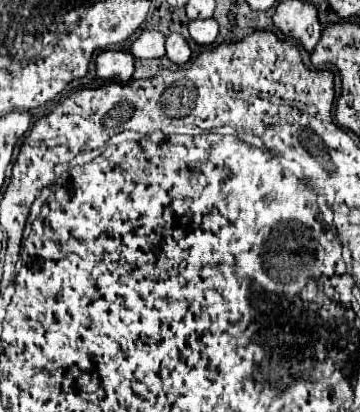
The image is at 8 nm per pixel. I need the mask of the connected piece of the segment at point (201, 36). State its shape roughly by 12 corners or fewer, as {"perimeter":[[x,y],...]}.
{"perimeter":[[213,18],[189,22],[191,38],[201,46],[213,44],[219,26]]}

